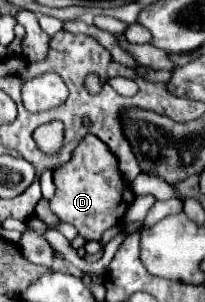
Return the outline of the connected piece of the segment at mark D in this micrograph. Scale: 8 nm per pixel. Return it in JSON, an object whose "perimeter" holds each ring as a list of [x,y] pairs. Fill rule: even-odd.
{"perimeter":[[[88,134],[78,144],[72,162],[54,170],[54,184],[56,194],[50,200],[50,210],[58,216],[60,222],[72,224],[78,230],[78,236],[82,236],[86,242],[100,240],[108,228],[112,228],[122,220],[122,216],[134,202],[134,194],[118,170],[116,158],[108,150],[108,146],[104,146],[104,142],[100,142],[100,138],[96,138],[94,134]],[[122,190],[124,190],[124,210],[120,210]]]}

